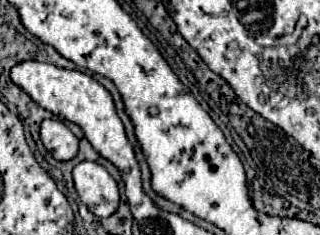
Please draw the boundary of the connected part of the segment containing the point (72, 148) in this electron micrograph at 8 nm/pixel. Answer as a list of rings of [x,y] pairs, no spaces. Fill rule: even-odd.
[[[43,119],[39,133],[41,133],[43,147],[53,155],[53,159],[69,161],[69,159],[73,159],[77,155],[79,141],[63,125],[63,121],[59,121],[59,119]]]

